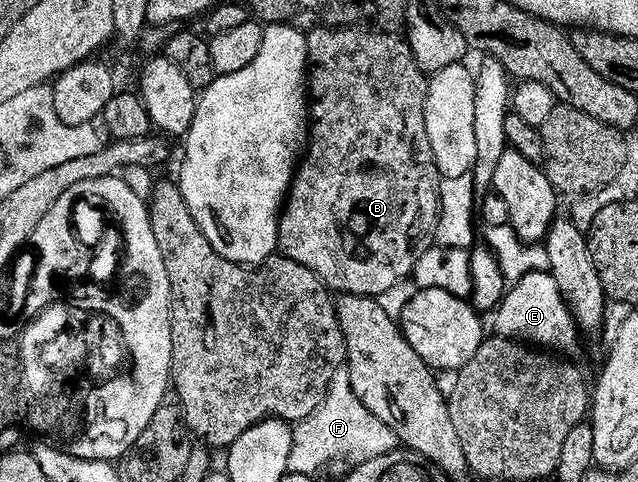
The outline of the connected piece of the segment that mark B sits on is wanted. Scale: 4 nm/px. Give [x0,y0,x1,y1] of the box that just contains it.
[279,28,442,298]

